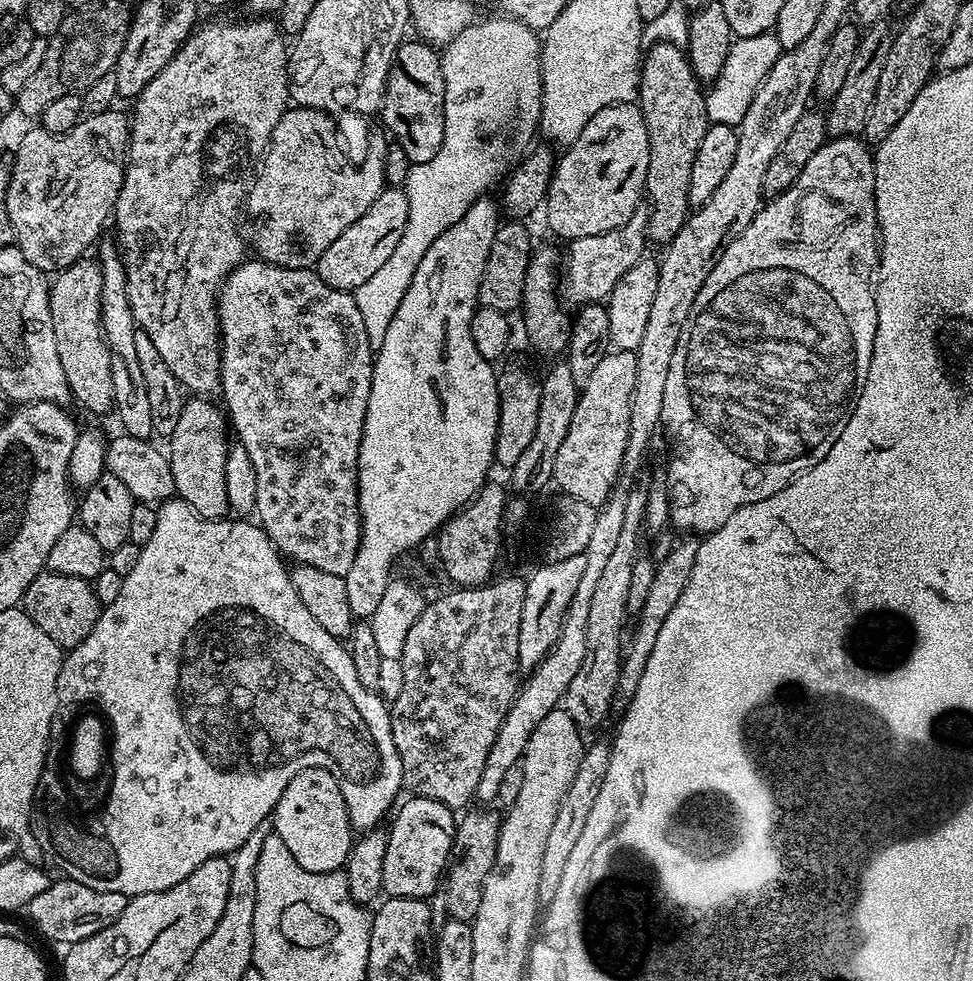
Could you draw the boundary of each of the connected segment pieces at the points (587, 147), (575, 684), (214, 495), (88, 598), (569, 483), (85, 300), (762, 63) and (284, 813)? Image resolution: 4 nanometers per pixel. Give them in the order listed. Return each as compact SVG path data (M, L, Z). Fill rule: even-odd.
M639 103L615 104L598 110L586 122L582 134L563 152L564 157L555 161L546 197L549 230L564 242L571 242L621 228L630 214L641 207L646 170L650 166L650 142Z
M637 479L626 498L626 515L622 521L622 534L618 537L618 543L610 559L606 561L606 566L602 570L590 601L590 615L586 630L586 655L582 658L582 666L578 674L574 674L573 680L570 681L570 686L562 701L562 707L568 711L570 718L574 718L574 722L581 730L598 727L607 718L608 711L614 708L622 659L620 639L623 636L625 639L624 623L628 624L630 620L626 610L627 594L630 591L630 578L634 575L635 560L642 552L640 536L642 537L644 527L647 498L647 479Z
M188 398L178 414L178 426L167 441L166 455L174 474L176 496L207 520L222 520L229 515L226 498L226 458L230 447L230 424L219 403L208 398Z
M45 570L34 578L34 582L30 582L30 586L26 586L22 607L34 626L50 634L58 647L70 650L86 642L90 630L94 630L98 622L102 605L89 581Z
M609 350L598 362L594 374L586 378L574 410L574 419L566 438L558 449L552 479L565 496L599 506L608 501L609 494L620 478L622 454L626 454L626 440L630 438L630 412L634 394L634 378L638 378L635 352Z
M81 258L62 272L55 273L50 284L50 314L54 322L54 342L58 342L58 362L62 362L62 374L66 374L68 391L73 401L77 400L82 407L94 415L113 411L114 374L112 373L112 351L108 348L104 327L101 325L100 295L102 294L102 274L100 265L95 259Z
M772 32L735 39L721 72L713 80L705 95L709 121L714 124L737 127L746 116L753 94L756 93L756 89L759 88L770 67L779 58L781 51L780 43Z
M307 768L282 790L276 808L271 814L274 835L286 842L286 850L294 854L298 866L311 872L338 872L348 861L354 843L354 829L346 810L346 798L334 778L321 768ZM353 835L353 836L352 836Z

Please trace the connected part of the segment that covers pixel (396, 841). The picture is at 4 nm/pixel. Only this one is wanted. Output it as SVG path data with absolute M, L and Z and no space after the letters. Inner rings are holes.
M412 796L402 804L391 817L392 828L387 829L386 862L382 862L384 892L389 897L405 896L411 900L431 898L445 879L458 820L453 809L442 802L434 802L434 798Z

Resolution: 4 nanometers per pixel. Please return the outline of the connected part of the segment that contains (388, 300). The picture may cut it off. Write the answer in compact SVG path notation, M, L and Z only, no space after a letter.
M497 14L489 20L477 19L460 31L448 44L443 45L440 65L442 66L442 78L444 79L444 133L442 134L442 146L438 146L438 154L430 158L430 162L411 165L403 190L408 199L408 217L406 218L406 228L402 230L402 238L398 241L398 246L390 253L390 258L385 264L369 278L363 286L358 286L355 290L355 298L358 302L358 311L362 314L362 323L366 326L366 338L368 345L373 350L382 346L382 338L386 338L386 329L390 327L390 318L394 318L394 310L398 310L398 302L402 302L402 294L406 294L406 286L410 286L410 278L414 278L414 270L418 270L418 262L422 262L422 254L430 250L430 245L434 243L434 238L438 234L445 232L450 226L454 226L458 215L456 208L456 188L488 188L496 179L501 179L500 171L504 168L504 151L508 148L508 131L512 128L512 123L516 120L516 128L520 132L528 132L537 127L540 119L540 45L541 37L535 31L521 22L514 20L510 16Z

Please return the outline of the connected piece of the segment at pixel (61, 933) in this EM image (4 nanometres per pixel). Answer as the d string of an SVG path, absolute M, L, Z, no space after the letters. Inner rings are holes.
M67 878L53 879L28 903L26 915L32 924L48 940L56 944L71 946L106 930L118 918L122 918L122 910L126 910L129 897L114 890L94 890L94 886L86 886L82 882L74 882Z

